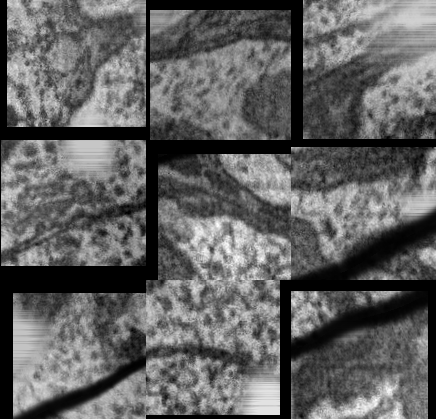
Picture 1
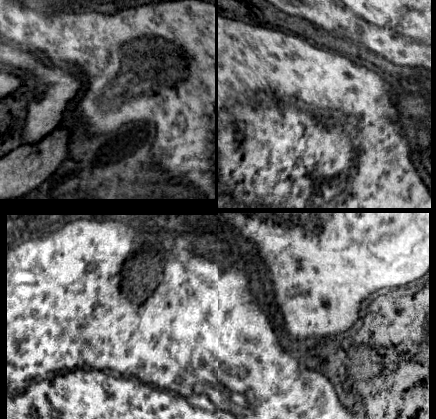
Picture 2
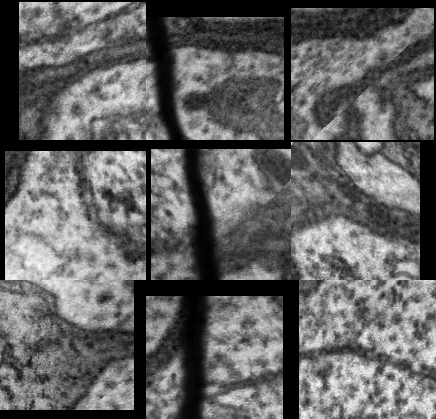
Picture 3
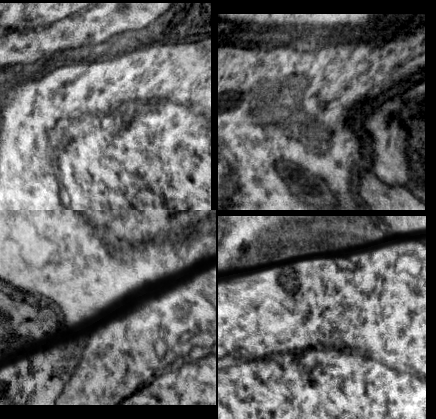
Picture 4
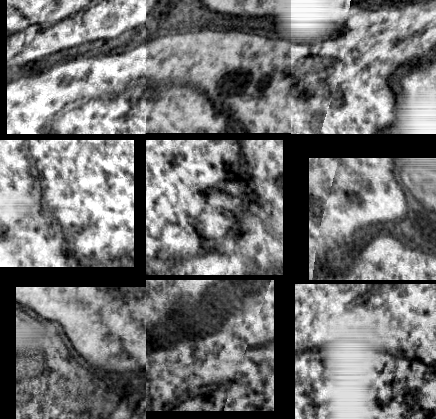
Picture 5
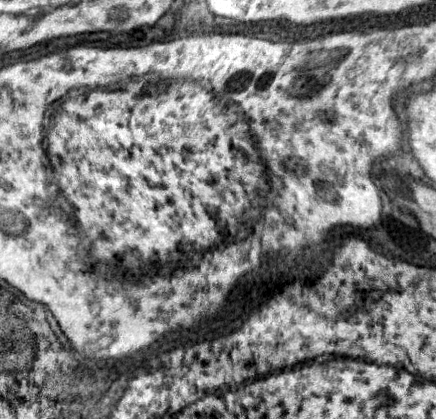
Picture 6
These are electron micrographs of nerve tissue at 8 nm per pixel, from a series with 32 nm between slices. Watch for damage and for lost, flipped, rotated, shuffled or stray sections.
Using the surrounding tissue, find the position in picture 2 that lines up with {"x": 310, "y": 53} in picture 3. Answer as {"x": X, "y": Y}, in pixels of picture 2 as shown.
{"x": 91, "y": 30}

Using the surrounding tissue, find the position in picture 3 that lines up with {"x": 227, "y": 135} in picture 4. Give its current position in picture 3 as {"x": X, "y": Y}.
{"x": 197, "y": 135}

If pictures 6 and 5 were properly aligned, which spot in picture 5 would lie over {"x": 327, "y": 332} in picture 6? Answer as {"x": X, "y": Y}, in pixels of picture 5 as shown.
{"x": 345, "y": 318}

